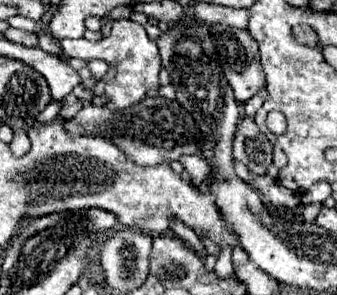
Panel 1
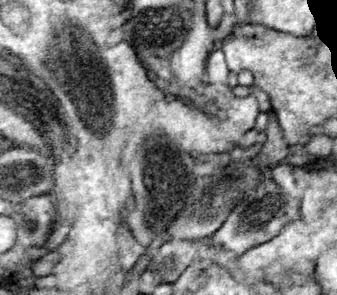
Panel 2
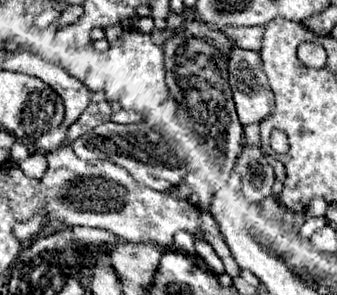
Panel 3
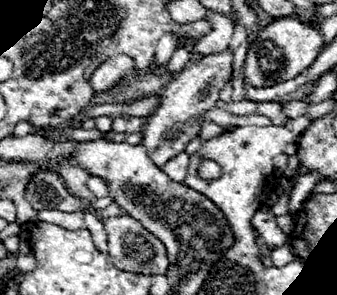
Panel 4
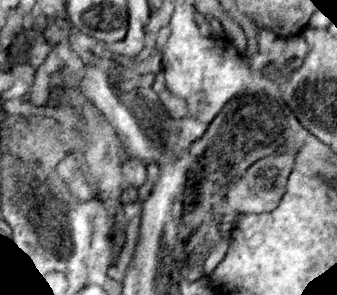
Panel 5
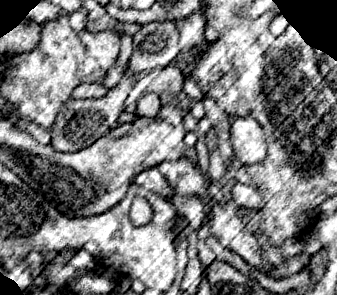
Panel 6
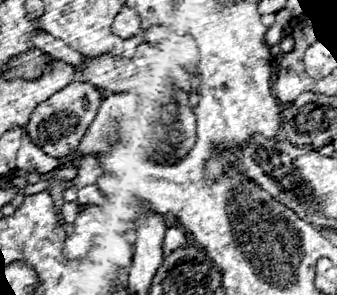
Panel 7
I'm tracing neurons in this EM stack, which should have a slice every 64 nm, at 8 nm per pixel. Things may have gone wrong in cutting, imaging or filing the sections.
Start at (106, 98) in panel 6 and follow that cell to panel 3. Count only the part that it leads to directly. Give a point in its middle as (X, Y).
(250, 89)

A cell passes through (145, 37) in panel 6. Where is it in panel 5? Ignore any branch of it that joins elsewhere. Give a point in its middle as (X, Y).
(191, 258)

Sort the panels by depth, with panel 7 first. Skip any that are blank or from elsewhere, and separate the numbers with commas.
7, 2, 1, 3, 5, 4, 6

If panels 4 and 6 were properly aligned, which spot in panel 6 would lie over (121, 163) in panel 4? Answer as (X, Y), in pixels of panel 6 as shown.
(163, 128)

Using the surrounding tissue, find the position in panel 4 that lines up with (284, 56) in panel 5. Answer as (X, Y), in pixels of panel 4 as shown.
(268, 246)

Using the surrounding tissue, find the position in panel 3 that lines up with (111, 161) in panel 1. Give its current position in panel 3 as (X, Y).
(125, 179)

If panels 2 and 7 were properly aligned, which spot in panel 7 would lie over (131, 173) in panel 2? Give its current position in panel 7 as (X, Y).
(197, 135)

